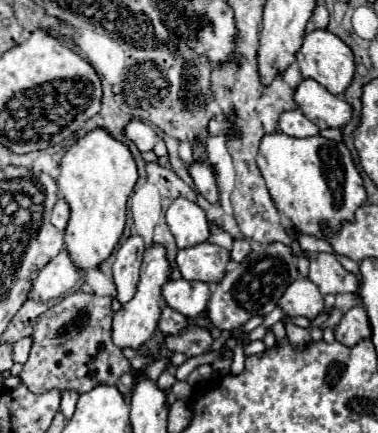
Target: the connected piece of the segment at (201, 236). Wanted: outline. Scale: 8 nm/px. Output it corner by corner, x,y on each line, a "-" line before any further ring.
177,197
169,205
165,211
165,221
179,249
193,247
209,239
209,223
203,209
185,197

